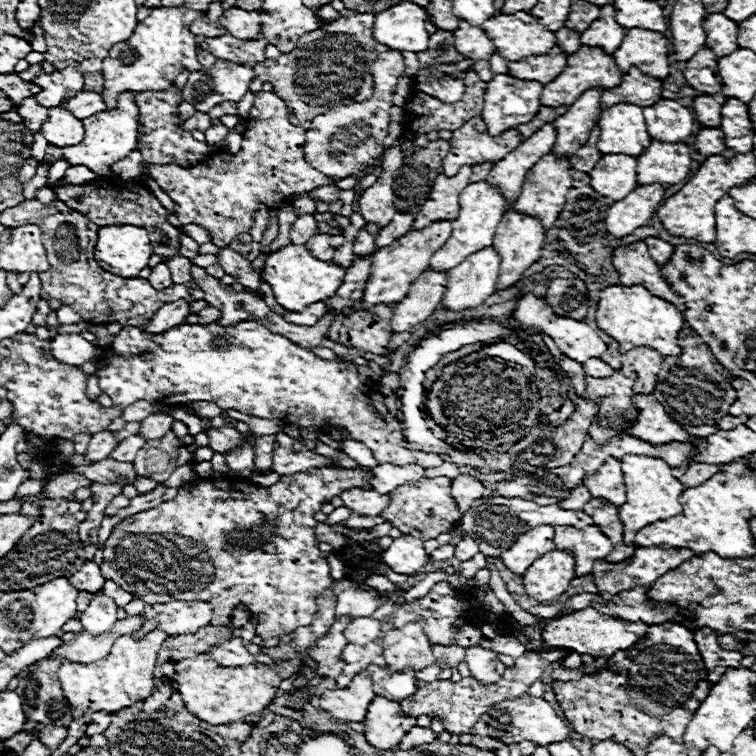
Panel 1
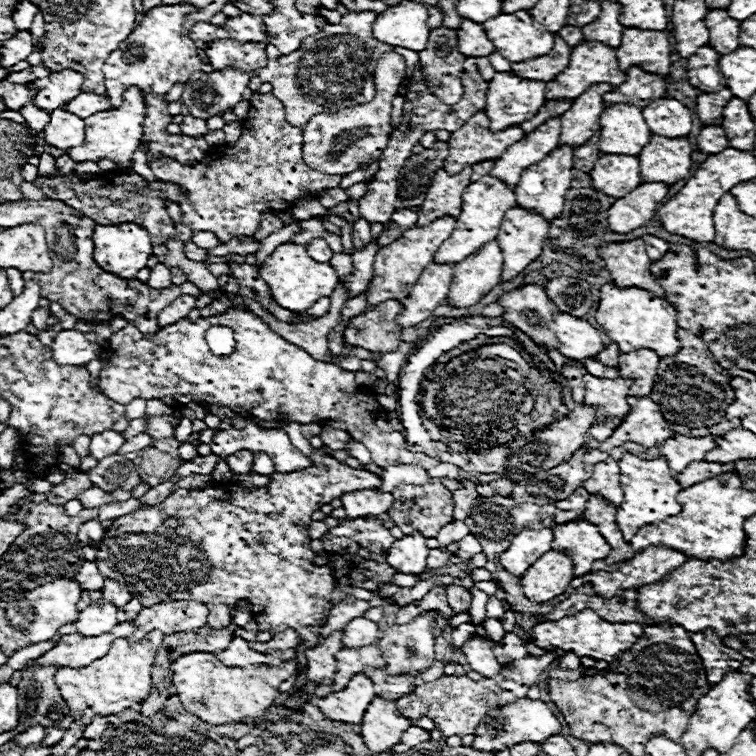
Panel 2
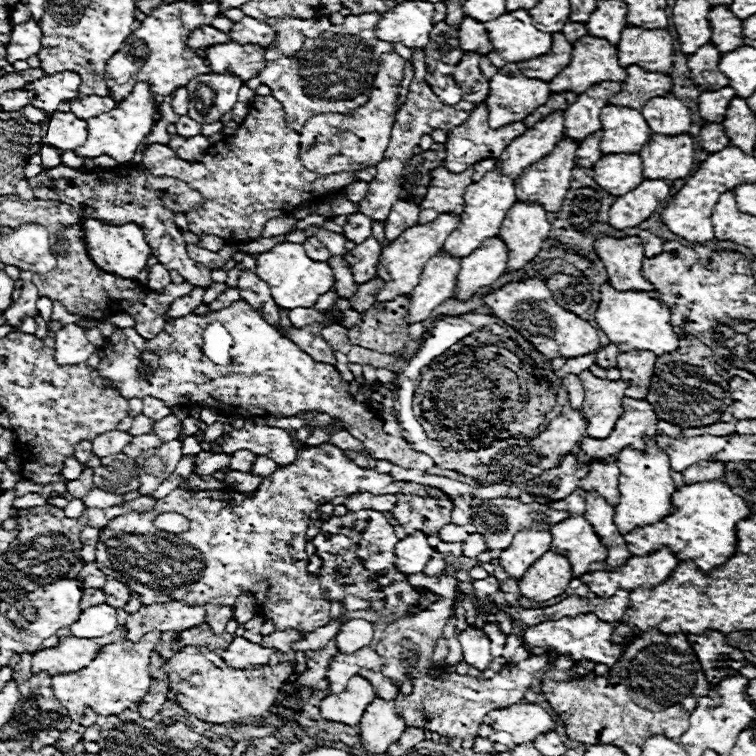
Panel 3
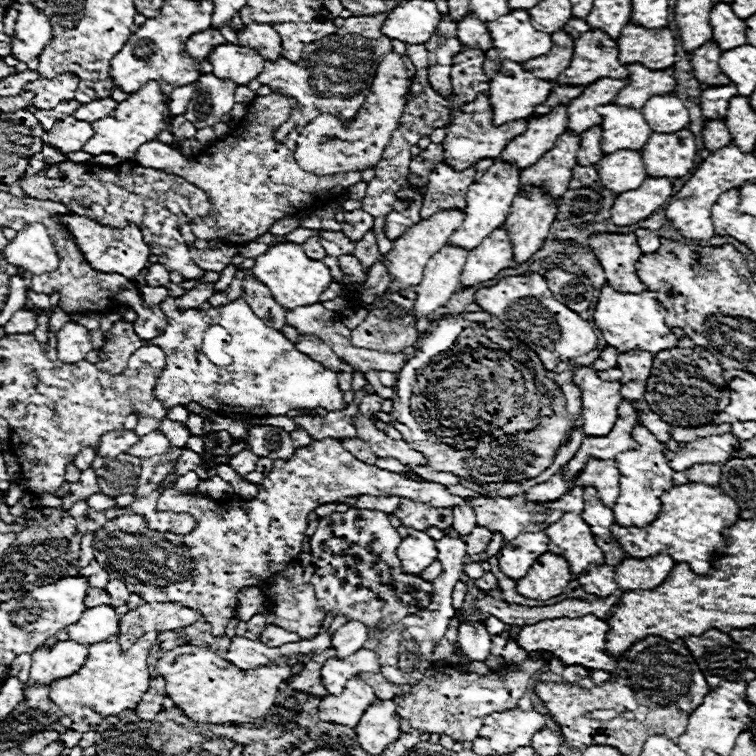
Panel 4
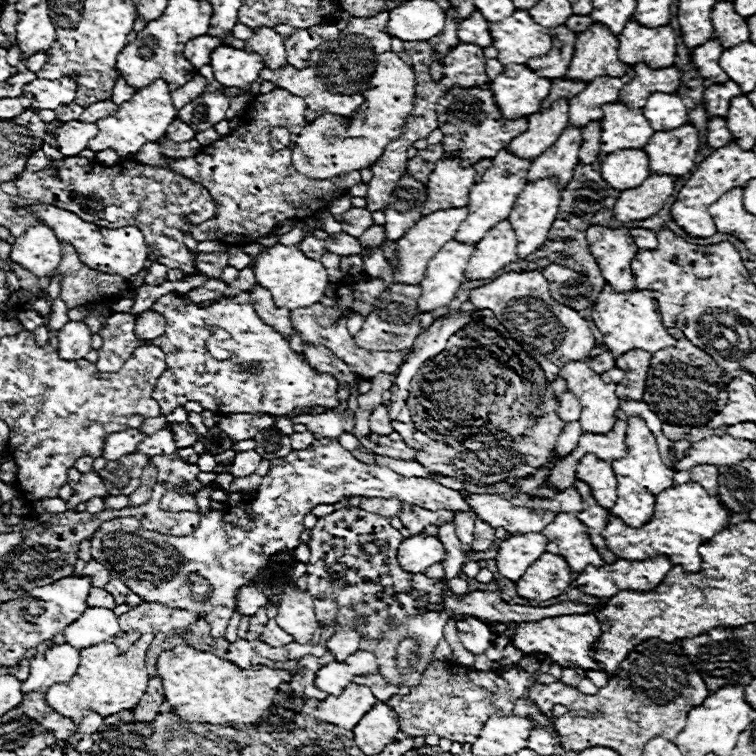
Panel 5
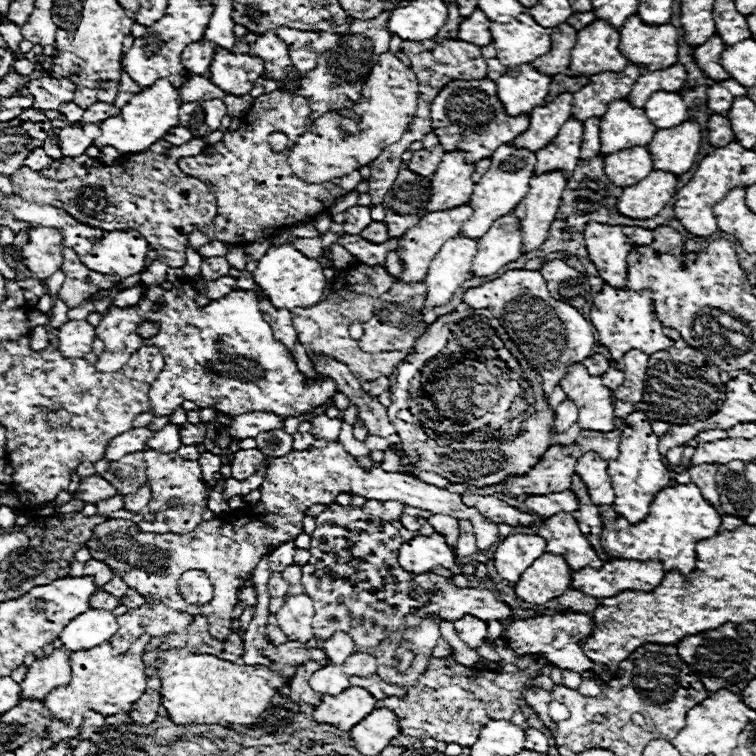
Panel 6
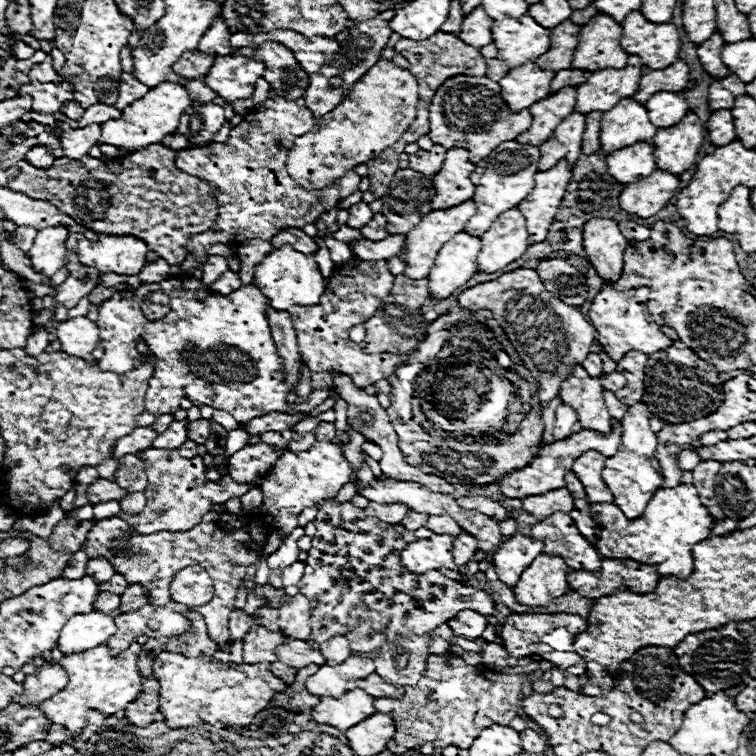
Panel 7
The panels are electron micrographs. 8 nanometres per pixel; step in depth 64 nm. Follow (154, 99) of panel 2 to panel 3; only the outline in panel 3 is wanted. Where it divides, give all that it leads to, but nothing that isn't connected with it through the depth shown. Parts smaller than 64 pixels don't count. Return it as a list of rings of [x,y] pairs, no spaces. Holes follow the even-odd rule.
[[[174,138],[168,142],[168,148],[186,162],[198,162],[210,148],[210,142],[206,138]]]

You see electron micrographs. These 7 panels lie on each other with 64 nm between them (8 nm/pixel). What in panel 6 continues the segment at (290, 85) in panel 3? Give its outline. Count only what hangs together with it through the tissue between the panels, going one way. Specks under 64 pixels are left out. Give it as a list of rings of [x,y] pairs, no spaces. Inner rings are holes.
[[[382,12],[374,20],[352,20],[348,32],[340,36],[338,46],[334,46],[334,50],[328,50],[326,54],[320,54],[318,66],[300,76],[296,94],[304,96],[308,100],[308,106],[312,110],[310,112],[312,120],[320,118],[326,112],[344,110],[360,100],[362,86],[364,86],[372,66],[376,64],[380,54],[388,52],[388,44],[392,38],[392,34],[386,30],[388,16],[390,16],[390,12]],[[274,132],[269,136],[269,143],[273,151],[279,152],[288,147],[288,138],[284,133]]]

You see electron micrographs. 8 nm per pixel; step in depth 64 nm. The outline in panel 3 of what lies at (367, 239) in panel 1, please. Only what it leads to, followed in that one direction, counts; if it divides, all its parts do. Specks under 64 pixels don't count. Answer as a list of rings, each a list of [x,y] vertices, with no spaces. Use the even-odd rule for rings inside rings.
[[[356,212],[348,216],[348,224],[344,226],[344,236],[348,240],[352,240],[354,244],[364,242],[366,238],[370,238],[370,228],[372,228],[372,220],[366,218],[364,214]]]

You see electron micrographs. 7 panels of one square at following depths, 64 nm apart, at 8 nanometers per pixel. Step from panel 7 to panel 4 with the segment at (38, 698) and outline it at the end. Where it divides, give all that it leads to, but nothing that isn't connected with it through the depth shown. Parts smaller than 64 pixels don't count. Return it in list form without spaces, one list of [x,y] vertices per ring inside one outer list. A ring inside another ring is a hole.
[[[62,640],[52,648],[40,648],[32,654],[28,684],[50,684],[56,678],[74,674],[88,658],[90,646]]]

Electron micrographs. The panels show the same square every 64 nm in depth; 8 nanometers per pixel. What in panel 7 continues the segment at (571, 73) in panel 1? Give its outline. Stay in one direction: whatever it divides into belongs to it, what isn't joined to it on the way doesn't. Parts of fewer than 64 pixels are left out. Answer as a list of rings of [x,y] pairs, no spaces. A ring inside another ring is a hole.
[[[598,14],[580,28],[578,34],[578,50],[574,52],[572,70],[606,70],[606,68],[624,68],[628,62],[628,54],[620,46],[622,26],[614,22],[610,16]]]

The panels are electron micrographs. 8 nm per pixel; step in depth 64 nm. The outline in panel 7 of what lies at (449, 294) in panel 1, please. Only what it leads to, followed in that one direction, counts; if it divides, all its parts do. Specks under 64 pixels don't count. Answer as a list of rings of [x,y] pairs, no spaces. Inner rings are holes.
[[[518,208],[506,210],[494,220],[490,230],[482,234],[482,250],[478,254],[478,272],[492,274],[506,264],[518,260],[528,248],[526,220]]]

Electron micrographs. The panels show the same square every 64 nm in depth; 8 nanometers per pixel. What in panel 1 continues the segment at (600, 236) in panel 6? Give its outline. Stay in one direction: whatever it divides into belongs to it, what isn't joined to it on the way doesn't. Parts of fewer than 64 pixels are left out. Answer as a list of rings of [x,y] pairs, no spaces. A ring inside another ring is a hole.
[[[634,242],[630,246],[616,248],[612,264],[620,274],[620,284],[646,286],[646,290],[650,290],[652,294],[678,306],[680,312],[686,310],[686,300],[670,288],[670,284],[662,276],[660,264],[650,256],[646,242]]]

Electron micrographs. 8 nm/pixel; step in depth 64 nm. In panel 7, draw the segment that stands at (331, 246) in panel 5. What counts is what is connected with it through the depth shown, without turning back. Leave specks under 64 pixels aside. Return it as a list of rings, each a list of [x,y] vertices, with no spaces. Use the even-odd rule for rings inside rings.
[[[390,234],[388,238],[380,240],[380,242],[372,242],[372,240],[364,240],[358,238],[354,242],[348,244],[350,250],[368,262],[376,262],[376,260],[386,260],[390,256],[400,256],[402,248],[404,248],[404,236],[402,234]]]

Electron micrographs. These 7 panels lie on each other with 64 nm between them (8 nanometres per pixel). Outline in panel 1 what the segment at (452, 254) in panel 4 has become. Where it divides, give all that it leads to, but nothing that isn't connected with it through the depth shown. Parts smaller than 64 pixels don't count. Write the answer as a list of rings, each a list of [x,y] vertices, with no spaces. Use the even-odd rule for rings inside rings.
[[[426,270],[426,274],[418,276],[418,280],[414,280],[414,286],[410,286],[410,294],[406,294],[406,298],[398,302],[394,308],[390,320],[392,330],[406,332],[408,328],[432,316],[444,296],[446,280],[448,280],[446,272],[432,272],[432,270]]]

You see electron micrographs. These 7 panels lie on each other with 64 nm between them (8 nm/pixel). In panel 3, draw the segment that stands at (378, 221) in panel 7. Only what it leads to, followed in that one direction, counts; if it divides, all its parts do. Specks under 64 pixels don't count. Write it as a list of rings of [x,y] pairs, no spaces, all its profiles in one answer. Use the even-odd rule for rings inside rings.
[[[368,238],[366,242],[358,244],[350,254],[346,254],[346,260],[352,264],[354,270],[354,282],[356,286],[366,284],[376,276],[376,264],[380,258],[382,246],[376,238]]]

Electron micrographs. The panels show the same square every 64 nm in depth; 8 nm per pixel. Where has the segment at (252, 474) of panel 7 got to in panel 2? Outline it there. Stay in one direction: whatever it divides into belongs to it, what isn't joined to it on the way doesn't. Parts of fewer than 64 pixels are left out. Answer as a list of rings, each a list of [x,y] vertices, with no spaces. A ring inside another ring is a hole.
[[[238,450],[226,458],[226,462],[234,474],[250,474],[252,460],[254,460],[254,452],[250,452],[250,450]]]

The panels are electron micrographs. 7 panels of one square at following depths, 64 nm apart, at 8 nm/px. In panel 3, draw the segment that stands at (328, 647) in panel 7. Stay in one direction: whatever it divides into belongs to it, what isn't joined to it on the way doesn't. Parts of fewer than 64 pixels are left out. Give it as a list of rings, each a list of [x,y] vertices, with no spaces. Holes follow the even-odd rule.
[[[362,618],[348,620],[336,636],[338,650],[348,652],[348,654],[368,646],[372,640],[374,640],[374,624],[368,620],[362,620]]]

